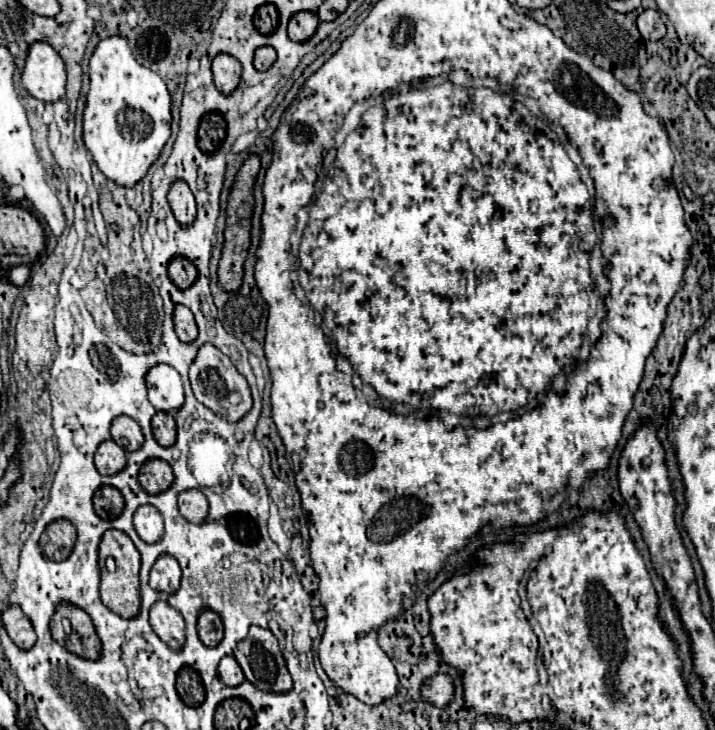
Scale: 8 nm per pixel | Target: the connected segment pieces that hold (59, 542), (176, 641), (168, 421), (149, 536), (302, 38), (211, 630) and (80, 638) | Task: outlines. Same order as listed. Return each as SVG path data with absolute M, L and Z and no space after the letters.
M56 520L48 524L40 538L40 546L44 554L54 562L66 560L74 544L76 544L76 528L68 520Z
M158 600L152 606L152 610L150 610L150 626L172 650L180 652L180 648L184 648L184 640L186 640L184 618L170 604Z
M156 412L152 418L152 430L154 438L160 446L172 446L176 442L176 422L172 412Z
M150 504L140 506L136 510L134 528L136 528L138 536L148 544L156 544L156 540L160 540L160 536L164 536L164 520L162 520L160 512Z
M298 12L298 14L294 14L290 18L288 36L290 36L290 40L300 42L300 44L308 42L314 36L314 32L318 30L318 24L320 24L320 20L318 20L316 14L312 14L312 12Z
M204 610L200 614L200 618L198 618L198 636L210 648L220 644L220 640L224 638L224 626L222 626L222 620L216 612Z
M70 604L58 606L54 618L52 618L52 638L68 648L68 652L86 658L86 660L98 660L100 658L100 638L96 636L94 624L88 618L88 614L80 608L74 608Z

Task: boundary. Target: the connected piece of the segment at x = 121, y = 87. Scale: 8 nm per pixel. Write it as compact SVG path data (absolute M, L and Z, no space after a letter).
M122 36L102 40L90 58L90 92L84 110L84 144L100 172L118 186L132 188L160 158L170 138L172 98L166 82L138 64Z

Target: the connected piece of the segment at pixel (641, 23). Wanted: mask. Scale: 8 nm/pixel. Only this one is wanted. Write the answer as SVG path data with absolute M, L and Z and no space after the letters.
M644 10L638 16L638 30L644 40L662 40L666 36L666 26L656 10Z

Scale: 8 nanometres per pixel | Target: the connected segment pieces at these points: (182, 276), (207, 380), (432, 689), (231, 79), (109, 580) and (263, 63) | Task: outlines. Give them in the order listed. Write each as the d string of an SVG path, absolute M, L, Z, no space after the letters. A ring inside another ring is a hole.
M174 258L168 266L168 274L170 274L170 280L178 288L190 288L196 282L196 276L198 276L196 266L186 258Z
M204 344L198 350L198 356L196 356L194 364L190 366L190 384L192 384L194 396L204 406L208 406L216 416L226 418L228 422L242 420L250 412L250 408L252 408L252 396L250 396L250 388L248 388L246 378L236 370L236 366L228 360L228 356L224 356L218 348L214 348L210 344ZM232 392L238 392L240 394L240 402L238 404L232 404L228 400L228 396Z
M436 674L432 678L432 684L424 686L424 698L430 698L438 706L448 704L452 700L452 696L454 696L454 684L452 684L450 676Z
M218 54L212 62L212 72L214 72L214 84L220 92L228 94L234 92L240 86L240 62L234 56L228 54Z
M108 530L102 536L100 542L100 572L102 572L102 580L100 580L100 596L102 602L116 612L118 616L124 618L132 618L138 616L140 612L140 580L138 580L138 572L140 572L140 552L136 550L136 546L132 544L132 540L120 532L120 530ZM112 556L116 560L116 572L110 574L106 570L106 558Z
M262 46L256 50L256 56L254 56L254 68L258 72L266 72L276 60L276 52L270 48L270 46Z

